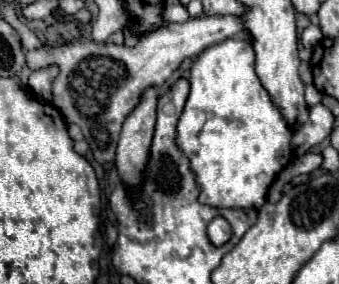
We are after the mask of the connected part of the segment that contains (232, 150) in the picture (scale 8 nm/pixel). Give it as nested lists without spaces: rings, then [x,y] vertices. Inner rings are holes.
[[[224,40],[206,48],[190,70],[190,96],[178,120],[176,146],[190,160],[190,170],[200,188],[198,202],[214,208],[260,208],[266,192],[280,170],[294,160],[292,128],[284,120],[266,88],[254,72],[254,50],[244,40]]]

